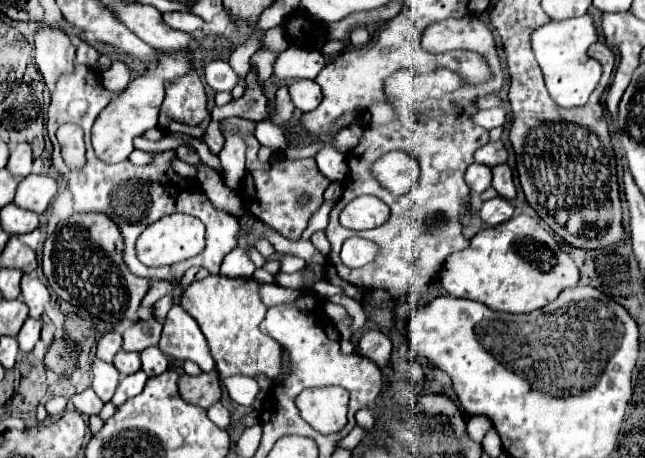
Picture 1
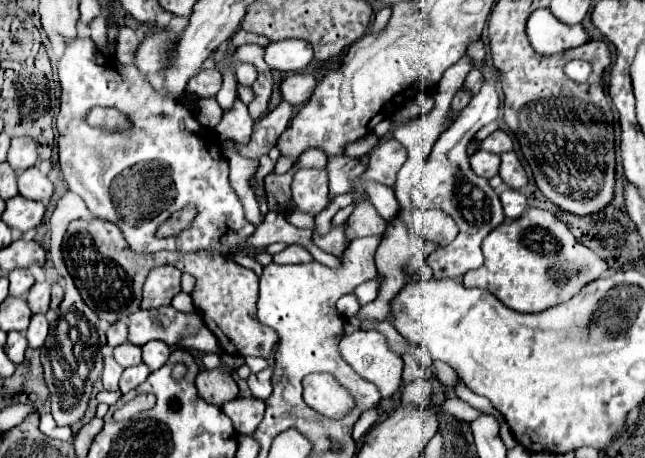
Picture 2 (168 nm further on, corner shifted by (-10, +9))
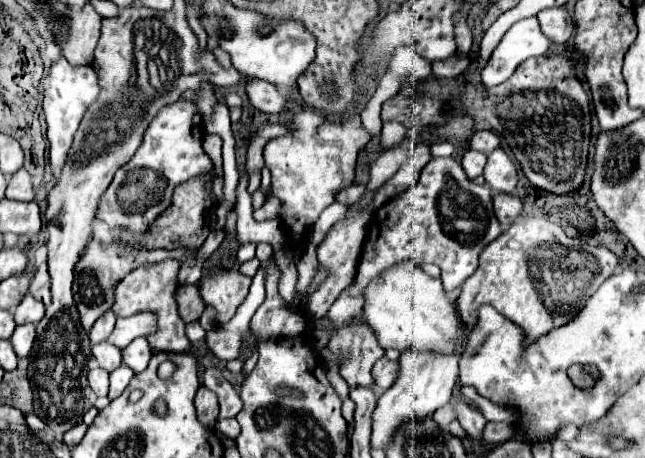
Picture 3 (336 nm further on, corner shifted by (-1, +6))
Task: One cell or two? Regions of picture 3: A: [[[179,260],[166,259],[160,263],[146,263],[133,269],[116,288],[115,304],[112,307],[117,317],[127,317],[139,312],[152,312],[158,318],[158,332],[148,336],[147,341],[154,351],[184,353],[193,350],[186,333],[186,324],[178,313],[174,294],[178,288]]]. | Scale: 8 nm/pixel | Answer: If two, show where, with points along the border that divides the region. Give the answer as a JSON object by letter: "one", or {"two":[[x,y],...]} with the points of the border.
{"A":"one"}

